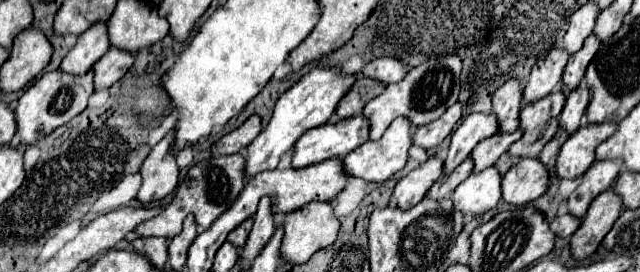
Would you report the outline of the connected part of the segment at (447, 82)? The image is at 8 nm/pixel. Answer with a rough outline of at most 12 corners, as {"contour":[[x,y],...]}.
{"contour":[[461,59],[425,61],[363,107],[371,139],[457,103]]}

